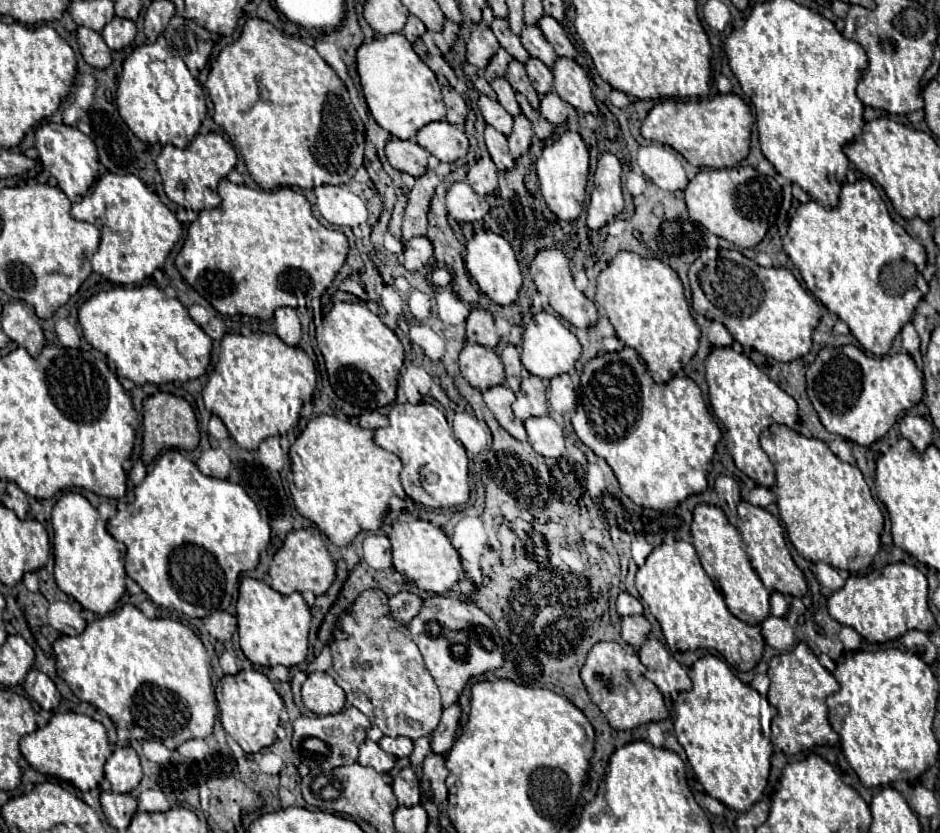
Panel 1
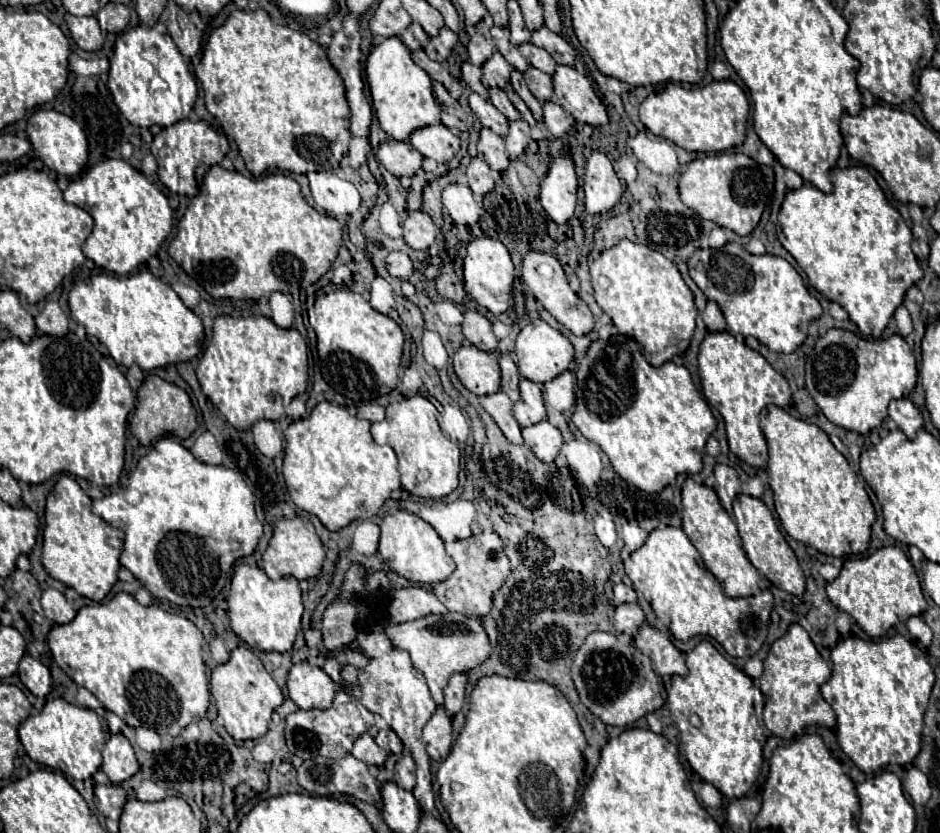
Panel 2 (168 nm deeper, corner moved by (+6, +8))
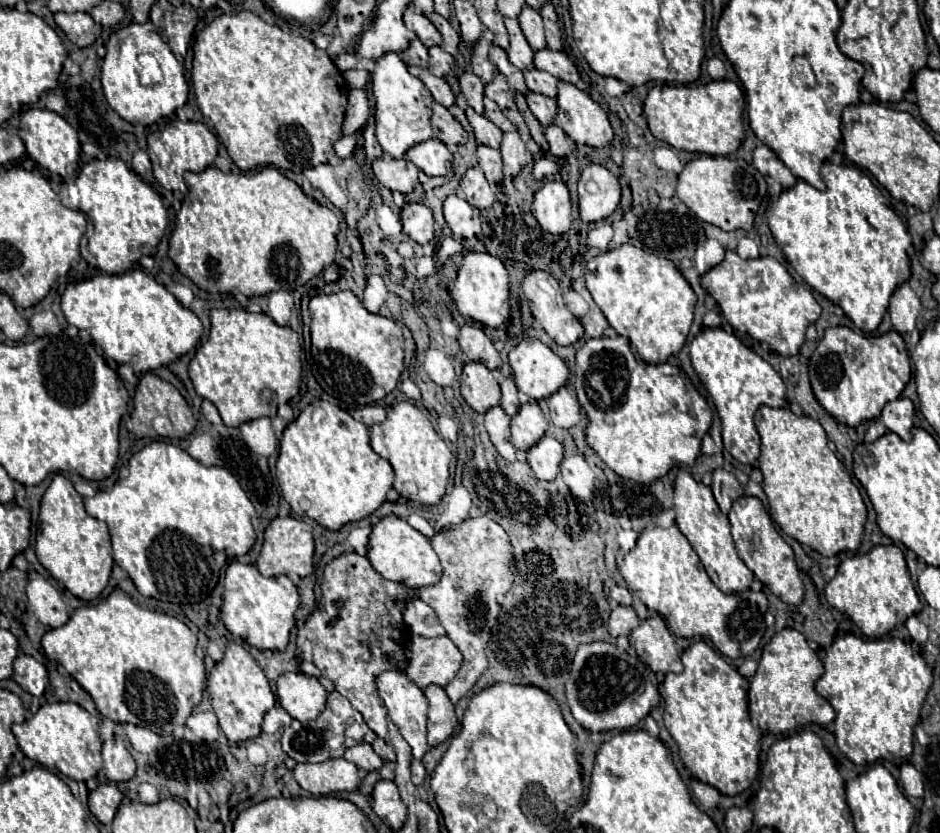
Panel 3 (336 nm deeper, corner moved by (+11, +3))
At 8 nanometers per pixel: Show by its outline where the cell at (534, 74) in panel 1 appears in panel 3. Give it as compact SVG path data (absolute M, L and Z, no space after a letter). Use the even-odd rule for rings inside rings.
M527 92L525 98L527 98L527 104L529 104L531 112L541 122L543 128L553 124L553 118L557 114L557 102L553 98L545 98L543 94L533 94L533 92Z

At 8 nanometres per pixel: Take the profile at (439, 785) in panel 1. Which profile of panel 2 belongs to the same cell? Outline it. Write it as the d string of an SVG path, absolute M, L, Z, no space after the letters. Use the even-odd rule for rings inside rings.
M442 707L436 709L432 719L426 723L422 733L422 743L426 743L426 753L430 759L446 759L452 747L452 721L446 717Z

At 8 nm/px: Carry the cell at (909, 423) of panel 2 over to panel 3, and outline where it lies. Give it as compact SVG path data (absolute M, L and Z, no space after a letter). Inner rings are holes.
M899 396L897 400L891 400L885 404L881 412L881 422L895 434L899 434L905 442L911 438L911 428L913 428L913 402L905 396Z

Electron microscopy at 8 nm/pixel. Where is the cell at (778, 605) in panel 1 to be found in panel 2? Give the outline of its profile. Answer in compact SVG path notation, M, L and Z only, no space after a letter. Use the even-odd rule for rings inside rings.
M676 527L654 529L648 535L646 543L638 551L634 551L628 561L624 561L624 569L626 569L626 575L630 577L634 589L646 597L646 601L652 605L656 617L668 627L668 631L672 633L674 639L688 641L690 637L696 637L696 635L712 637L726 649L726 653L730 657L752 657L764 645L764 639L766 639L764 635L768 635L768 623L770 623L770 613L772 613L772 603L774 603L770 589L764 589L756 597L744 597L744 599L726 597L720 583L716 581L716 577L704 569L698 551L694 549L694 545L690 543L690 539L686 537L686 533L682 529L676 529Z

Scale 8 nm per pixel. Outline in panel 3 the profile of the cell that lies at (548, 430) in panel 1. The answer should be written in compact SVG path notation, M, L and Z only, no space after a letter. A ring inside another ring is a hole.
M543 436L541 442L527 452L527 460L539 480L551 482L559 474L559 464L563 460L563 444L557 442L553 436Z

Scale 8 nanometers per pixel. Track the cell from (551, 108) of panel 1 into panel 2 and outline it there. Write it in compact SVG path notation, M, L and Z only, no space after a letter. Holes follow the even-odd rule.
M546 101L544 103L544 125L548 127L548 131L554 137L562 137L572 125L574 125L574 117L570 113L566 113L558 103L554 101Z

